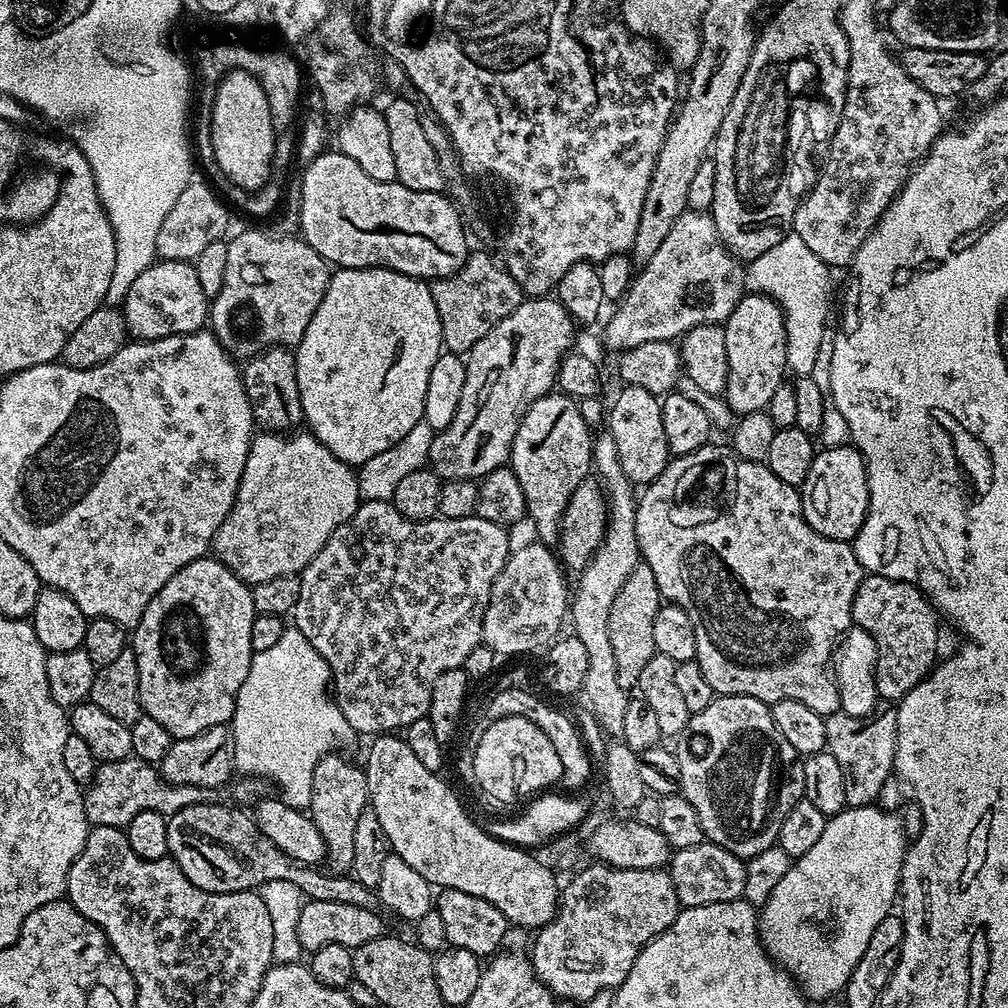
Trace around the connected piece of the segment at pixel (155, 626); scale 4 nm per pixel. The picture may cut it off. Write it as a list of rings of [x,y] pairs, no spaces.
[[[205,558],[182,566],[182,570],[154,594],[150,606],[146,606],[146,614],[142,614],[130,636],[130,650],[138,662],[138,694],[143,715],[166,726],[177,740],[194,738],[194,734],[228,724],[234,714],[238,690],[242,690],[246,674],[250,674],[253,654],[250,634],[257,614],[251,587],[220,560]]]

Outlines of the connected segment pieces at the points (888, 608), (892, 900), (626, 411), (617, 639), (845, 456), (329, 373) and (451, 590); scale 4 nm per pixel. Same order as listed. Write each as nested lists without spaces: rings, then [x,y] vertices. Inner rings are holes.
[[[865,575],[854,594],[852,618],[855,627],[870,634],[877,643],[876,682],[881,701],[903,700],[932,671],[938,660],[936,639],[940,636],[936,616],[938,612],[932,601],[915,584],[885,576]]]
[[[879,806],[847,807],[837,816],[831,817],[826,830],[822,830],[822,838],[818,838],[817,844],[810,850],[806,850],[806,854],[795,857],[794,862],[789,863],[786,874],[782,874],[778,886],[774,886],[774,894],[770,894],[768,901],[759,909],[758,931],[760,940],[764,943],[764,949],[784,971],[791,974],[793,980],[796,981],[796,987],[810,1000],[823,1002],[823,1000],[830,999],[831,996],[839,997],[843,993],[846,982],[850,982],[850,974],[854,974],[854,966],[858,966],[858,958],[862,958],[862,954],[870,942],[870,937],[874,934],[874,926],[878,926],[878,922],[882,922],[882,918],[893,915],[894,905],[898,900],[900,871],[904,865],[904,853],[906,851],[904,824],[898,817],[900,816],[895,811],[885,811]]]
[[[624,384],[621,389],[607,409],[606,431],[614,438],[622,474],[626,474],[634,486],[647,486],[659,478],[673,459],[670,446],[666,446],[666,430],[662,427],[661,397],[650,394],[650,390],[642,390],[642,386]]]
[[[641,562],[634,570],[630,570],[630,578],[626,578],[622,590],[618,590],[614,598],[614,606],[610,606],[610,643],[618,669],[618,686],[625,690],[635,689],[639,685],[646,662],[650,662],[650,658],[657,653],[654,646],[654,618],[658,618],[661,603],[662,597],[654,578],[654,570]]]
[[[845,444],[828,448],[825,452],[824,449],[817,451],[810,466],[810,474],[806,474],[798,491],[802,514],[806,522],[818,530],[818,534],[852,542],[855,541],[858,530],[862,530],[862,522],[868,513],[868,475],[860,451],[855,446]]]
[[[342,268],[333,271],[328,278],[326,294],[322,294],[322,302],[318,302],[318,310],[314,310],[314,318],[310,318],[310,326],[306,326],[306,334],[302,334],[302,342],[295,345],[296,373],[298,374],[298,398],[302,398],[304,411],[304,424],[307,431],[334,454],[342,462],[359,466],[370,462],[370,458],[382,454],[382,450],[390,450],[419,420],[424,418],[424,403],[426,402],[426,385],[430,383],[430,370],[434,362],[438,362],[442,351],[444,339],[442,338],[442,322],[438,318],[438,306],[434,306],[431,287],[425,281],[395,272],[389,268]]]
[[[364,500],[355,514],[345,524],[338,526],[334,534],[330,534],[326,546],[322,546],[322,550],[318,550],[318,554],[314,554],[312,561],[299,573],[302,594],[298,594],[296,609],[290,613],[291,619],[296,619],[293,620],[294,627],[303,634],[306,642],[310,642],[310,646],[314,646],[318,654],[322,654],[328,667],[330,688],[336,705],[342,710],[342,718],[346,718],[353,733],[360,735],[361,732],[367,738],[375,738],[381,734],[406,729],[410,722],[418,722],[418,718],[427,716],[434,682],[438,682],[438,677],[446,674],[446,670],[463,668],[470,650],[474,650],[483,641],[484,615],[490,602],[490,590],[494,586],[494,578],[502,574],[502,566],[506,566],[510,555],[508,532],[505,525],[486,522],[486,518],[475,514],[449,520],[407,520],[402,514],[398,514],[398,510],[389,501]]]

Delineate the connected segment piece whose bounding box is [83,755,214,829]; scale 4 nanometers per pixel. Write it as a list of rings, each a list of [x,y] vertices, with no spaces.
[[[133,755],[118,762],[97,763],[96,772],[83,789],[83,793],[89,825],[114,826],[122,829],[127,829],[128,823],[138,814],[142,814],[142,810],[154,810],[167,818],[178,814],[178,810],[186,806],[209,803],[214,796],[213,789],[210,788],[170,783],[153,765]]]

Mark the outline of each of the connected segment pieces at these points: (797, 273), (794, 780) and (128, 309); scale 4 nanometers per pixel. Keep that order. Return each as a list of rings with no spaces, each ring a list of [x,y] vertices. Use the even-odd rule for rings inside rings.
[[[795,234],[782,238],[769,255],[755,261],[754,268],[760,272],[745,271],[744,287],[748,292],[769,296],[784,311],[788,372],[793,377],[813,375],[829,335],[828,303],[832,300],[832,280],[828,277],[830,268]]]
[[[716,696],[710,702],[710,706],[706,706],[706,710],[698,710],[689,715],[686,726],[680,731],[679,736],[675,737],[674,744],[676,744],[674,751],[680,775],[679,795],[684,796],[686,802],[690,802],[690,806],[694,806],[694,814],[698,814],[698,822],[702,826],[707,843],[717,844],[730,850],[730,854],[747,858],[754,854],[762,854],[762,850],[773,847],[779,841],[782,818],[786,818],[786,814],[790,814],[790,810],[804,795],[804,765],[801,757],[794,750],[794,746],[790,746],[790,742],[786,742],[786,738],[782,738],[782,734],[778,734],[778,726],[774,726],[772,709],[769,705],[764,704],[758,698],[749,696]]]
[[[157,259],[134,278],[134,286],[130,286],[126,294],[122,311],[128,331],[136,340],[157,340],[201,331],[210,316],[210,297],[202,294],[195,263]]]

